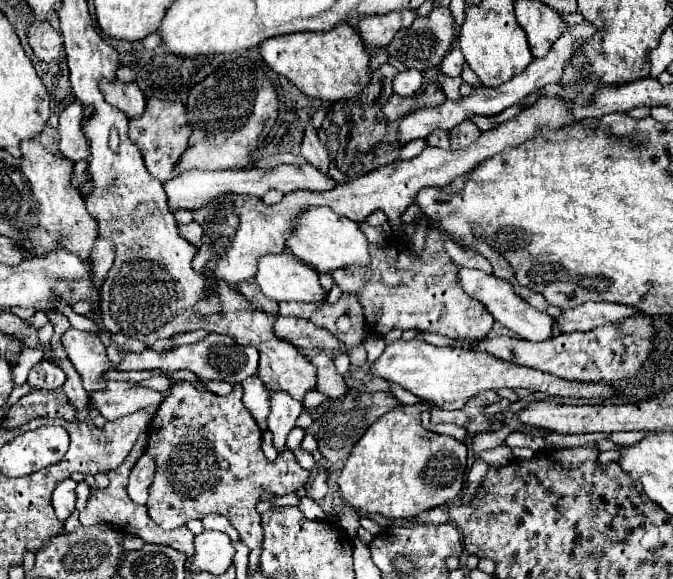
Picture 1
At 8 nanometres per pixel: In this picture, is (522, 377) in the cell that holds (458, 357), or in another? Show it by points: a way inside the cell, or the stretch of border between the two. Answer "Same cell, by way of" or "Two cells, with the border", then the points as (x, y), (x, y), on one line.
Same cell, by way of (488, 377)

